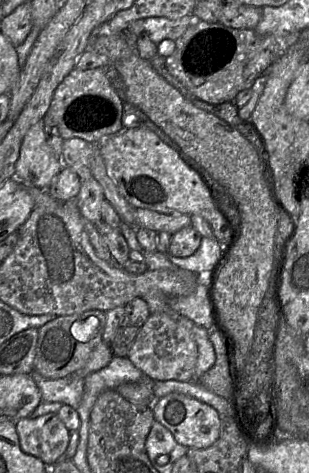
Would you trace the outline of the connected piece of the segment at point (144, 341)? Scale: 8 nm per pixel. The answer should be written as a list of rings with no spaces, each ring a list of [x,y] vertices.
[[[153,313],[139,330],[127,358],[154,381],[193,381],[198,358],[197,344],[191,333],[194,325],[187,317],[173,318],[168,313]]]

